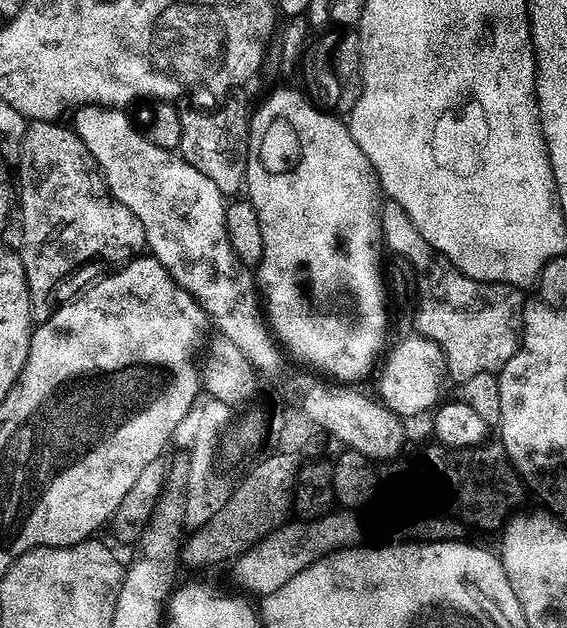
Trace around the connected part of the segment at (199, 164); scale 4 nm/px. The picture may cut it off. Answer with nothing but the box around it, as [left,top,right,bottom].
[178,94,250,198]

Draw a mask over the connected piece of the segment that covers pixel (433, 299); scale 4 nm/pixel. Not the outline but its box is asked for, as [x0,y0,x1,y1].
[380,199,526,386]

